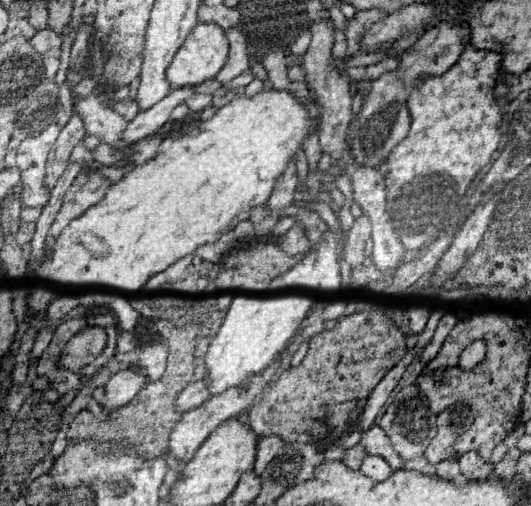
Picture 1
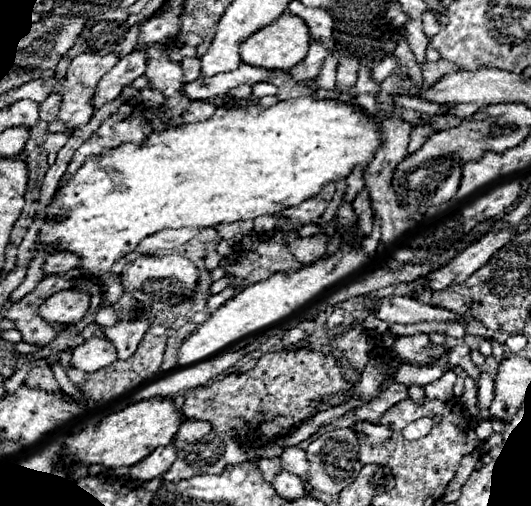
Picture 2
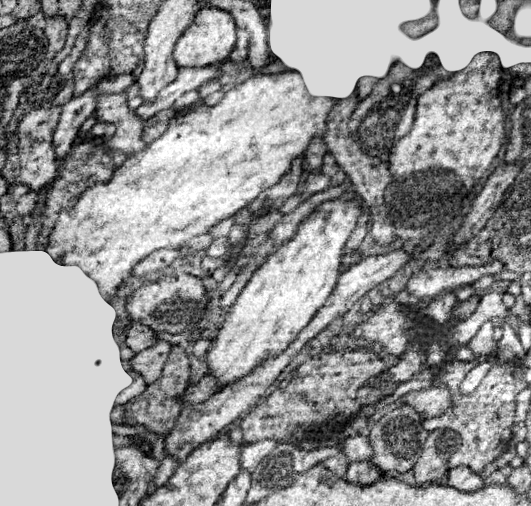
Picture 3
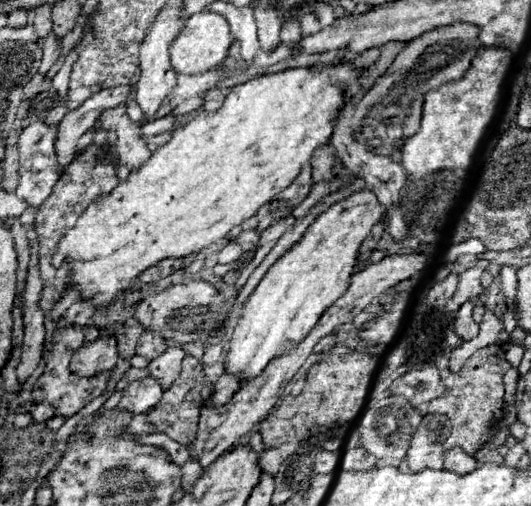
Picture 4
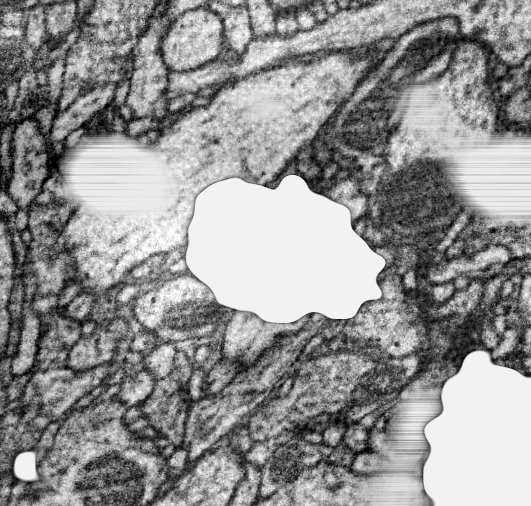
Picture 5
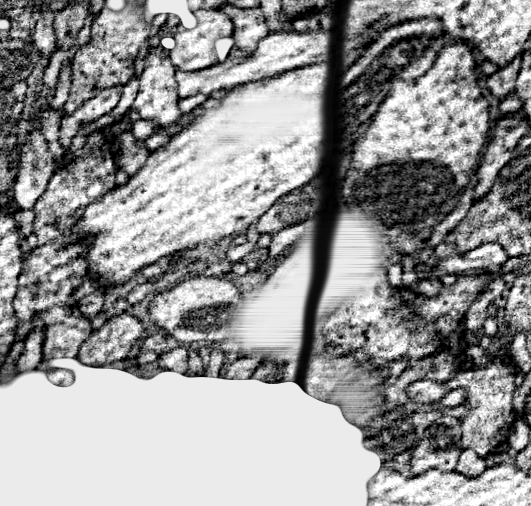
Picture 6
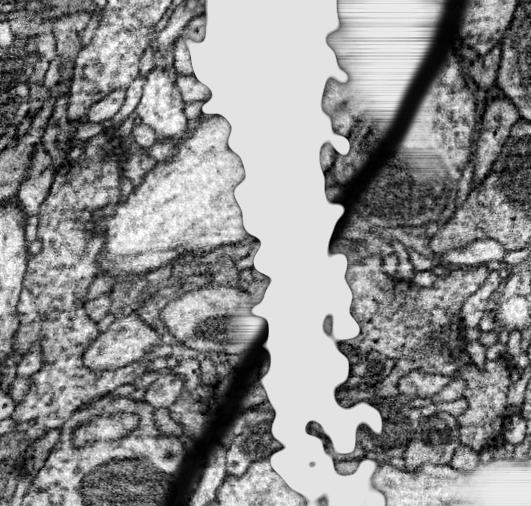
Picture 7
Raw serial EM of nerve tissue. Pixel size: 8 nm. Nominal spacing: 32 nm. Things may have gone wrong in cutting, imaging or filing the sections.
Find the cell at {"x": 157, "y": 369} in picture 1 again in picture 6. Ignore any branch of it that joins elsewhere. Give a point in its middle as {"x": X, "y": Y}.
{"x": 175, "y": 360}

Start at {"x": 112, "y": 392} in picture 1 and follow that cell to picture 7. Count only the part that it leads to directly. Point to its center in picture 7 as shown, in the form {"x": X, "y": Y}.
{"x": 162, "y": 395}

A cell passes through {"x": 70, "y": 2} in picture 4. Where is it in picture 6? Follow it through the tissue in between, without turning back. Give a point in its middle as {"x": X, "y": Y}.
{"x": 68, "y": 23}

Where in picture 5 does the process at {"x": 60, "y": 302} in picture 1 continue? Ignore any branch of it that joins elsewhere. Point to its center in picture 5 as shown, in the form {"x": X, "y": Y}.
{"x": 80, "y": 309}

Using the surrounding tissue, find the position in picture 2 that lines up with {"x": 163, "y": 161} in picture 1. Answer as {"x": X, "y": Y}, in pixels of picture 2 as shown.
{"x": 209, "y": 129}

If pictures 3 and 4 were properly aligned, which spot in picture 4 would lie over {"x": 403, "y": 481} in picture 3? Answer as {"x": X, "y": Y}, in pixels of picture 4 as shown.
{"x": 399, "y": 468}

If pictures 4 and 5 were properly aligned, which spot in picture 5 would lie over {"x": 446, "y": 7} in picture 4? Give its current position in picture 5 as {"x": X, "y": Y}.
{"x": 432, "y": 2}

